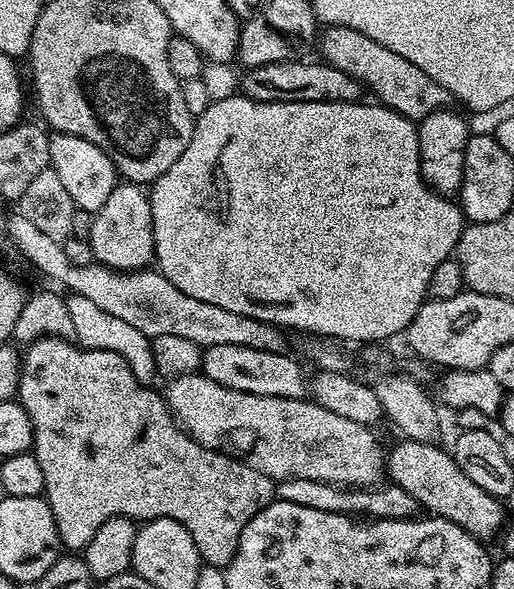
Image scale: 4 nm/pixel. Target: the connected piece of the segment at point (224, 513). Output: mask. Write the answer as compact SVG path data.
M49 339L44 343L33 343L24 350L23 364L21 366L21 381L18 383L16 396L21 406L29 413L33 421L33 448L31 450L36 457L39 467L43 467L43 481L45 492L43 494L51 507L51 515L55 519L57 539L66 550L81 551L85 544L103 527L105 521L112 517L131 517L134 522L144 523L154 521L157 517L170 517L183 527L195 539L195 547L199 551L202 562L206 565L224 567L231 563L235 551L239 547L239 539L243 535L243 527L260 509L266 509L275 499L275 482L267 475L263 475L255 467L246 465L244 461L238 461L236 457L228 457L226 453L216 453L213 449L204 449L198 441L192 441L187 434L182 433L170 416L166 402L160 392L152 393L152 388L146 387L133 377L132 371L123 358L103 350L89 350L82 347L74 347L68 340Z

